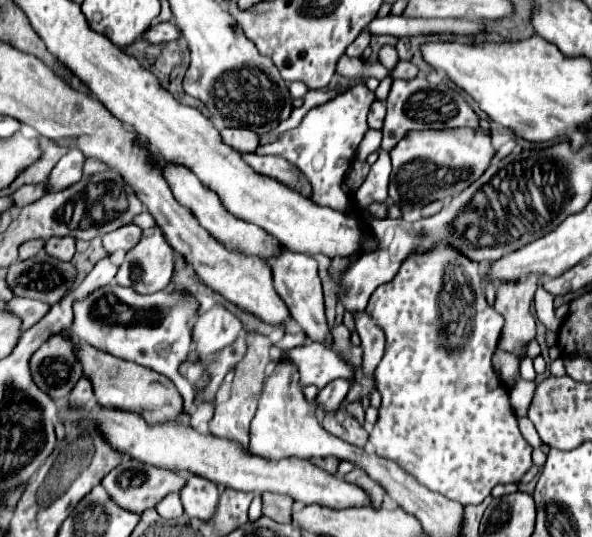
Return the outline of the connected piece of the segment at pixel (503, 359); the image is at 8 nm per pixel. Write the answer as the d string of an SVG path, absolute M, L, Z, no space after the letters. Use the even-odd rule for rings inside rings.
M497 349L493 357L493 365L495 365L495 371L499 373L499 379L511 389L519 379L519 357L515 353Z

